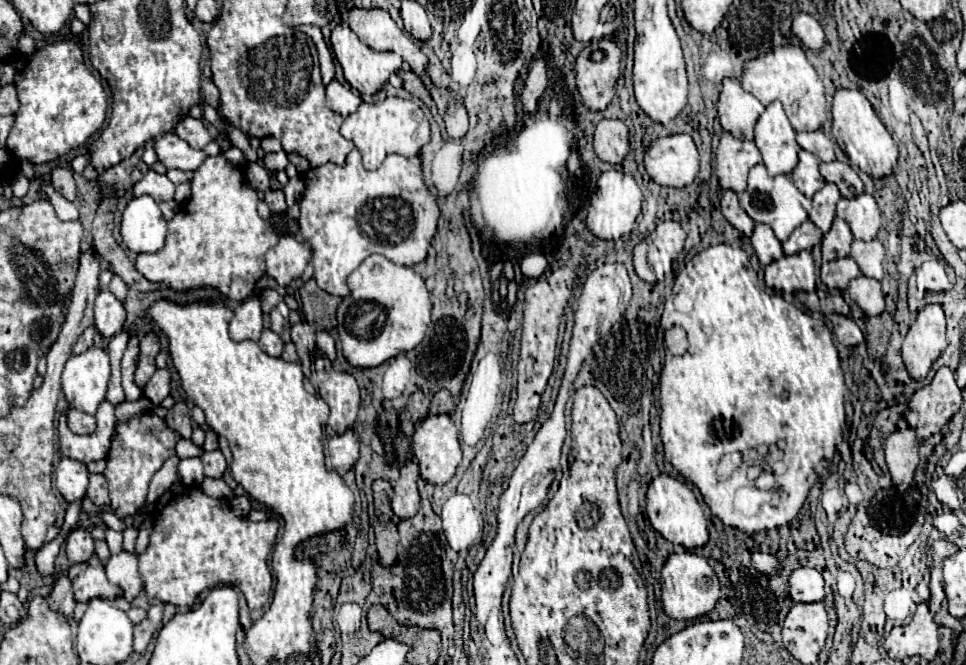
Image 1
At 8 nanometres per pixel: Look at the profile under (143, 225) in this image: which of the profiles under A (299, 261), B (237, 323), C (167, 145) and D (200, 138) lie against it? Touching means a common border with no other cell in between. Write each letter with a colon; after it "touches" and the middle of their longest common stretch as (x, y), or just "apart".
A: apart
B: apart
C: apart
D: apart

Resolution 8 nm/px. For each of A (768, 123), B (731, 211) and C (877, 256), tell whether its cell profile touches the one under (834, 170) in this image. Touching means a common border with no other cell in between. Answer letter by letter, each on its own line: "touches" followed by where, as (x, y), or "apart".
A: apart
B: apart
C: apart

